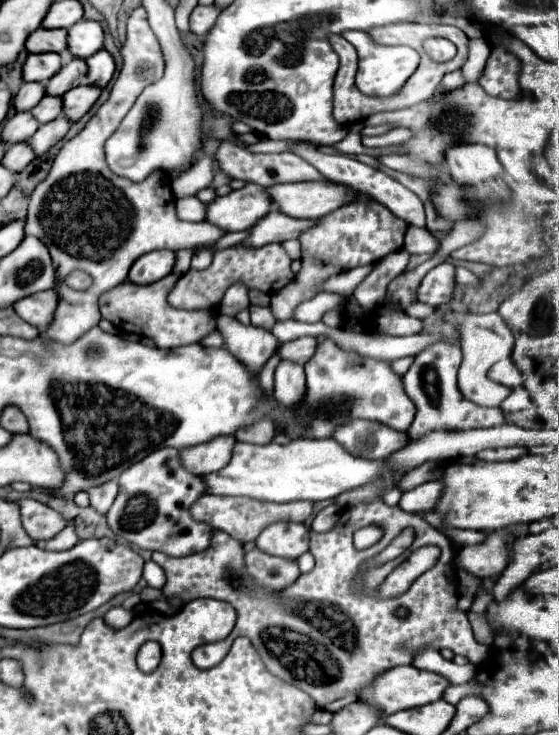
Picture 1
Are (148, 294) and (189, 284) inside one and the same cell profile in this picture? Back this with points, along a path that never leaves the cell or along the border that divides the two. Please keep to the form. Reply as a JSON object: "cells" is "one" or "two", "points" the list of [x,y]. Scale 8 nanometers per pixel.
{"cells":"two","points":[[179,276],[179,281],[174,285],[167,298],[168,303],[172,307],[185,310],[217,309]]}

